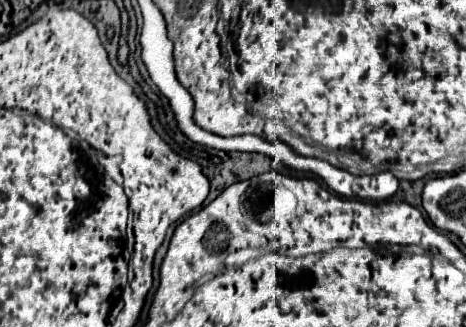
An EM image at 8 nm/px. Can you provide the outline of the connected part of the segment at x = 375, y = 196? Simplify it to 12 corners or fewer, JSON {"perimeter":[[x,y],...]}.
{"perimeter":[[332,167],[332,191],[382,201],[394,195],[390,171],[356,177]]}

